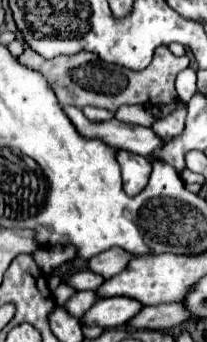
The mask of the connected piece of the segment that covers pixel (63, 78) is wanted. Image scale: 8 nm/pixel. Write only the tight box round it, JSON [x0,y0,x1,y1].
[17,46,189,112]

